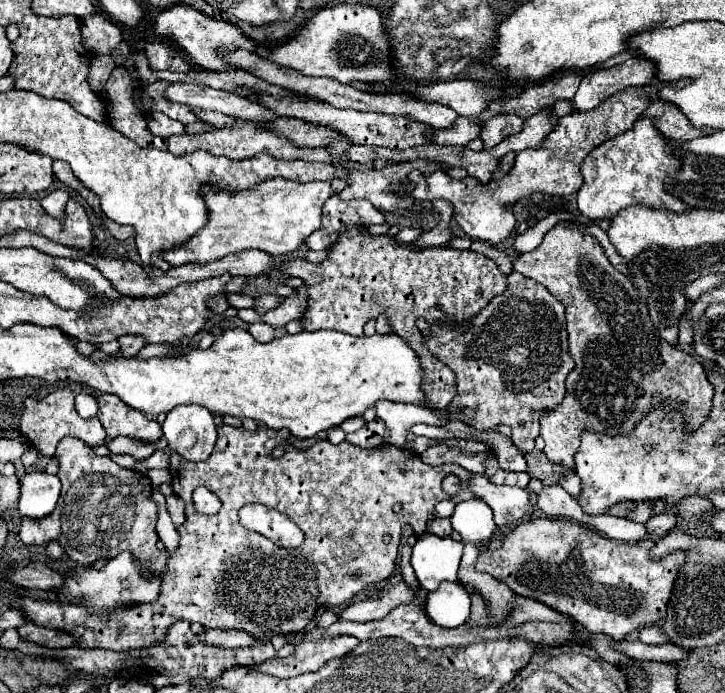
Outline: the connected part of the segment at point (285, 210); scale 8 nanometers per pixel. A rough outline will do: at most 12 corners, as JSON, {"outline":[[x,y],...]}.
{"outline":[[338,180],[202,184],[208,222],[170,266],[242,250],[290,254],[320,228]]}

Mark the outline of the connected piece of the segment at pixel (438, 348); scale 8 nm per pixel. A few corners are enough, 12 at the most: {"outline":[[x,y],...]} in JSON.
{"outline":[[512,272],[428,350],[456,374],[448,414],[506,424],[522,454],[562,404],[564,306]]}

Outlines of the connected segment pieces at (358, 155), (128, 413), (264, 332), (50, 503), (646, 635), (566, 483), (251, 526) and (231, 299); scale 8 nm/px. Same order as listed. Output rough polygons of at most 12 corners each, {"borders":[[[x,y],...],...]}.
{"borders":[[[352,144],[344,158],[352,162],[370,162],[378,158],[372,146]],[[116,394],[98,398],[108,438],[154,442],[160,424],[126,406]],[[254,322],[248,332],[258,342],[274,338],[274,328],[264,322]],[[58,476],[20,478],[18,512],[44,518],[60,496]],[[662,626],[640,630],[640,642],[666,644],[670,638]],[[560,474],[560,484],[572,498],[580,496],[578,474]],[[246,504],[240,522],[278,546],[304,542],[302,530],[284,514]],[[226,294],[234,308],[252,308],[254,298],[246,294]]]}

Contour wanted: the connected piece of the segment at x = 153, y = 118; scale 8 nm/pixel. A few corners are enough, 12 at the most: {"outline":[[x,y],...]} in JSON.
{"outline":[[166,114],[146,116],[146,128],[160,138],[184,134],[184,126]]}

